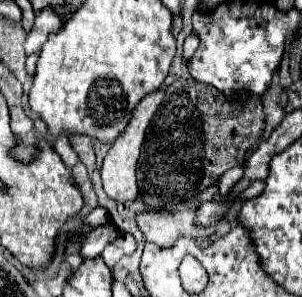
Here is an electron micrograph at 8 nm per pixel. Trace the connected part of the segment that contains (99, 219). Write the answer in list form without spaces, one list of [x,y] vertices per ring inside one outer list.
[[[96,206],[86,218],[84,218],[84,226],[90,226],[90,228],[98,228],[98,226],[104,226],[108,224],[108,212],[102,208],[102,206]]]

